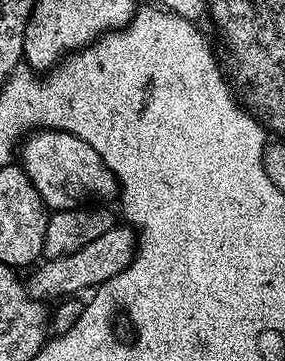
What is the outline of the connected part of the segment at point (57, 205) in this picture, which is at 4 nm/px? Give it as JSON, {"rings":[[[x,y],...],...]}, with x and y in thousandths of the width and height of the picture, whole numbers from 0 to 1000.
{"rings":[[[126,360],[77,388],[74,429],[77,418],[74,460],[102,501],[116,501],[130,535],[144,535],[144,557],[179,584],[239,584],[323,557],[400,554],[414,543],[418,507],[404,482],[368,457],[368,446],[354,446],[326,402],[284,391],[284,380],[256,380],[256,368]]]}

